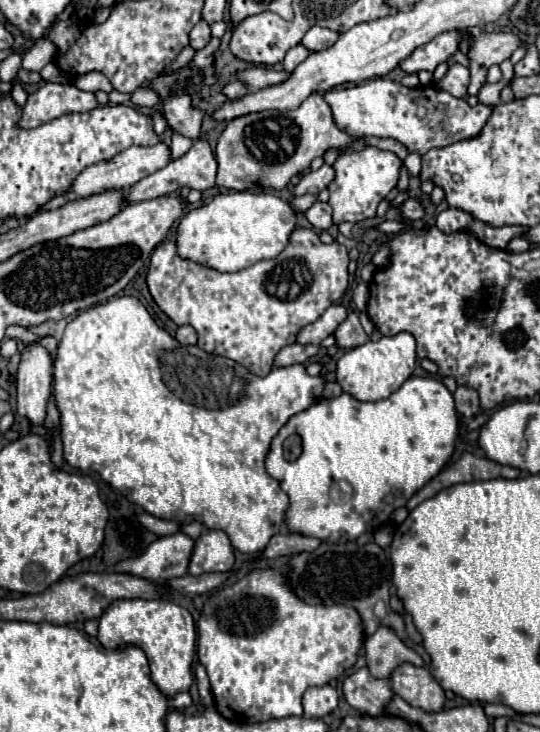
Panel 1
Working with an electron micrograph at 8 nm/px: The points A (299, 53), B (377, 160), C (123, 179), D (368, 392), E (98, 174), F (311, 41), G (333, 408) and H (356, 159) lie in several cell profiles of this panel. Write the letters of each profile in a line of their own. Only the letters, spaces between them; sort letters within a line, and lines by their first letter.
A
B H
C E
D
F
G

